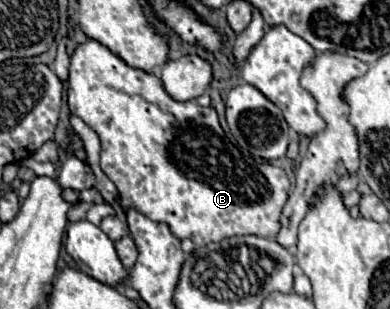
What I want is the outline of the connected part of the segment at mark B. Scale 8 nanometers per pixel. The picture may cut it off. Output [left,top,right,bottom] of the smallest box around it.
[68,40,290,248]

